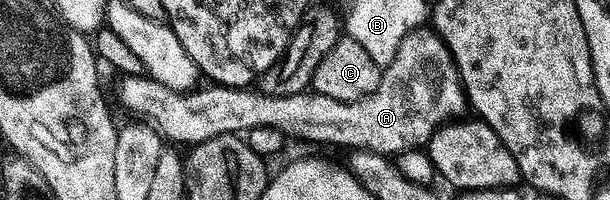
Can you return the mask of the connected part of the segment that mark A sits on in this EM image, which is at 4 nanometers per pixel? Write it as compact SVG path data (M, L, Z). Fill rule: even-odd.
M416 31L410 32L408 36L408 44L411 45L421 45L421 54L417 57L417 62L410 67L405 73L405 85L397 86L397 73L396 68L390 67L384 70L381 85L379 88L371 94L370 97L364 97L361 101L335 101L333 99L327 99L319 95L318 93L308 91L303 94L295 95L291 98L279 98L272 95L264 95L261 93L253 93L257 91L238 91L235 89L227 89L224 87L209 87L213 89L202 88L200 91L194 91L188 95L182 93L176 93L171 91L167 87L163 87L159 82L150 79L148 76L126 76L121 85L121 101L130 109L133 113L138 113L138 118L144 119L146 122L151 123L152 127L161 134L166 142L171 143L171 141L178 141L181 145L187 145L186 147L194 147L203 144L205 141L213 140L217 136L227 136L229 134L238 135L248 135L251 131L255 131L259 127L275 127L275 131L283 131L286 138L293 139L293 137L298 137L301 141L310 141L313 145L338 145L341 149L349 149L348 151L364 151L367 153L378 153L384 157L390 159L396 159L401 156L402 153L415 153L426 148L425 144L432 142L435 137L435 132L433 129L437 129L441 124L444 123L448 117L457 117L453 119L461 119L466 116L467 113L467 98L465 95L465 87L461 84L461 76L456 71L456 68L450 58L449 51L445 47L445 42L440 40L436 32L428 31Z

